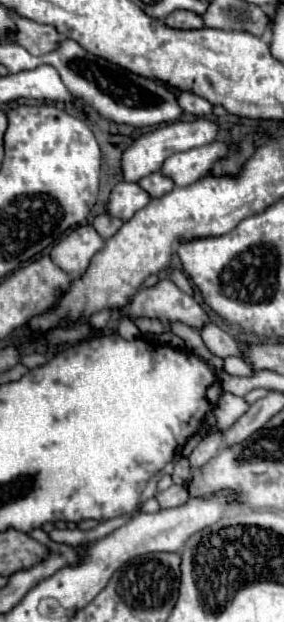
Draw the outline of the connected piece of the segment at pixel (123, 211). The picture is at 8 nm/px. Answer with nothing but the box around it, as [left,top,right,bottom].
[105,181,149,221]

